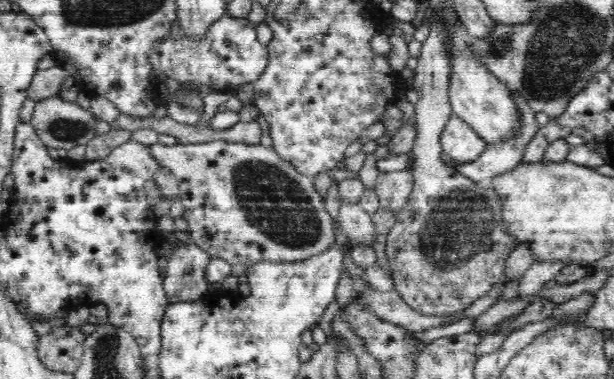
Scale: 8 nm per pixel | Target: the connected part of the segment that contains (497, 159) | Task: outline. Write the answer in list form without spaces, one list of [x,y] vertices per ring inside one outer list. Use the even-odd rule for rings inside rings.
[[[513,95],[513,99],[522,118],[518,133],[509,140],[488,145],[486,152],[479,156],[474,163],[455,167],[459,173],[473,183],[481,184],[483,181],[489,181],[517,166],[519,161],[522,161],[527,145],[539,131],[535,121],[536,113],[529,109],[527,102],[523,102],[519,95]]]

